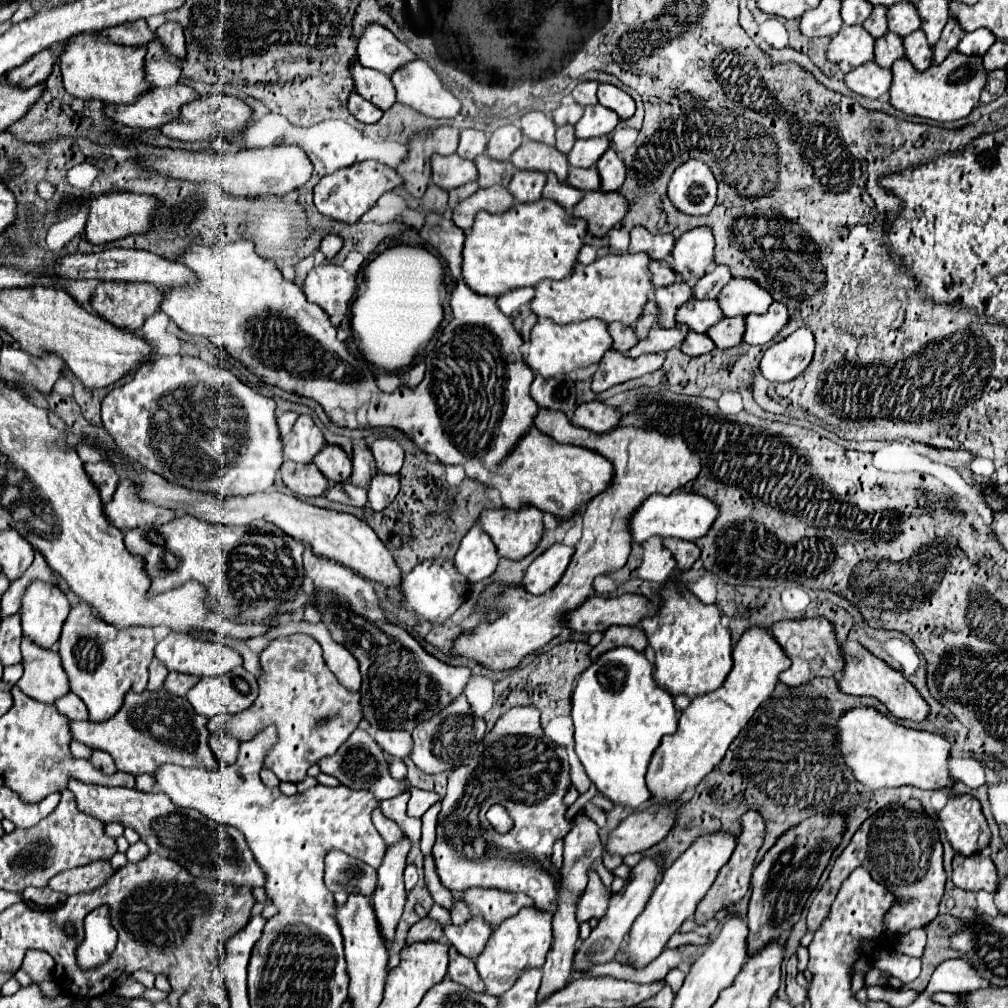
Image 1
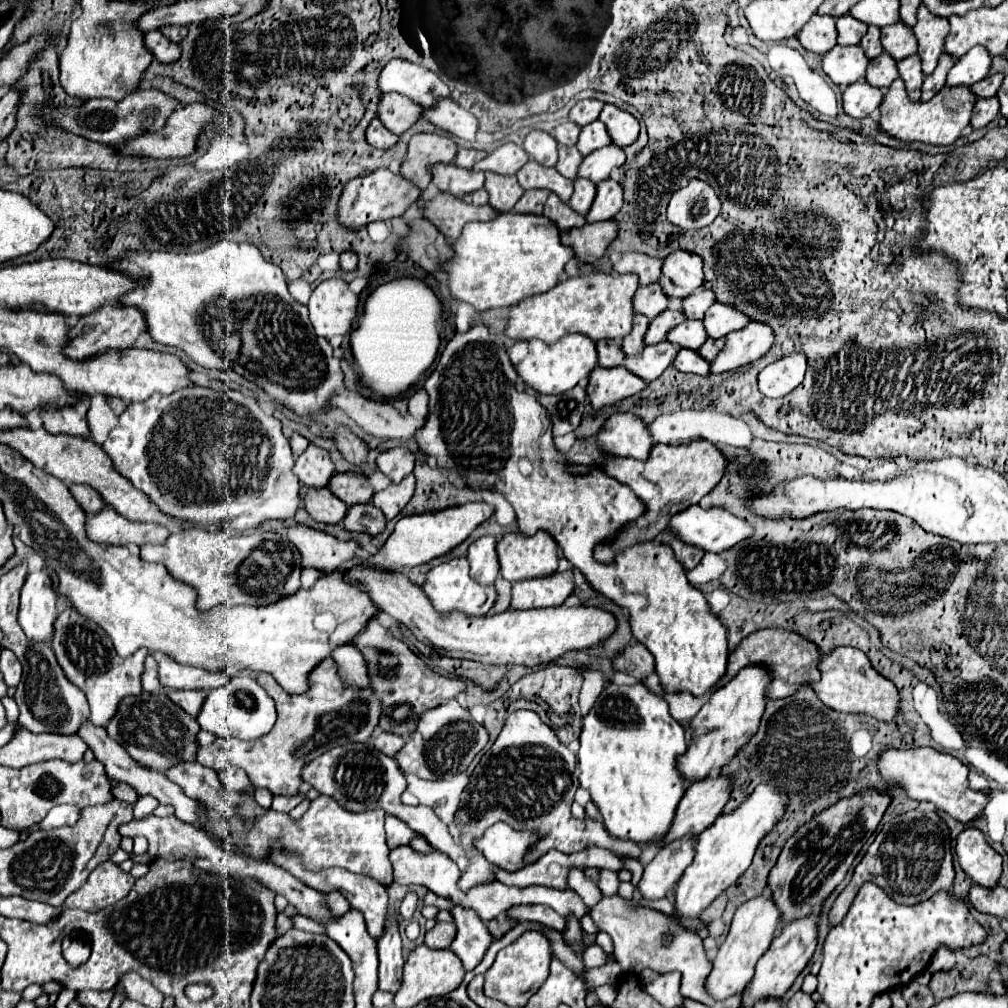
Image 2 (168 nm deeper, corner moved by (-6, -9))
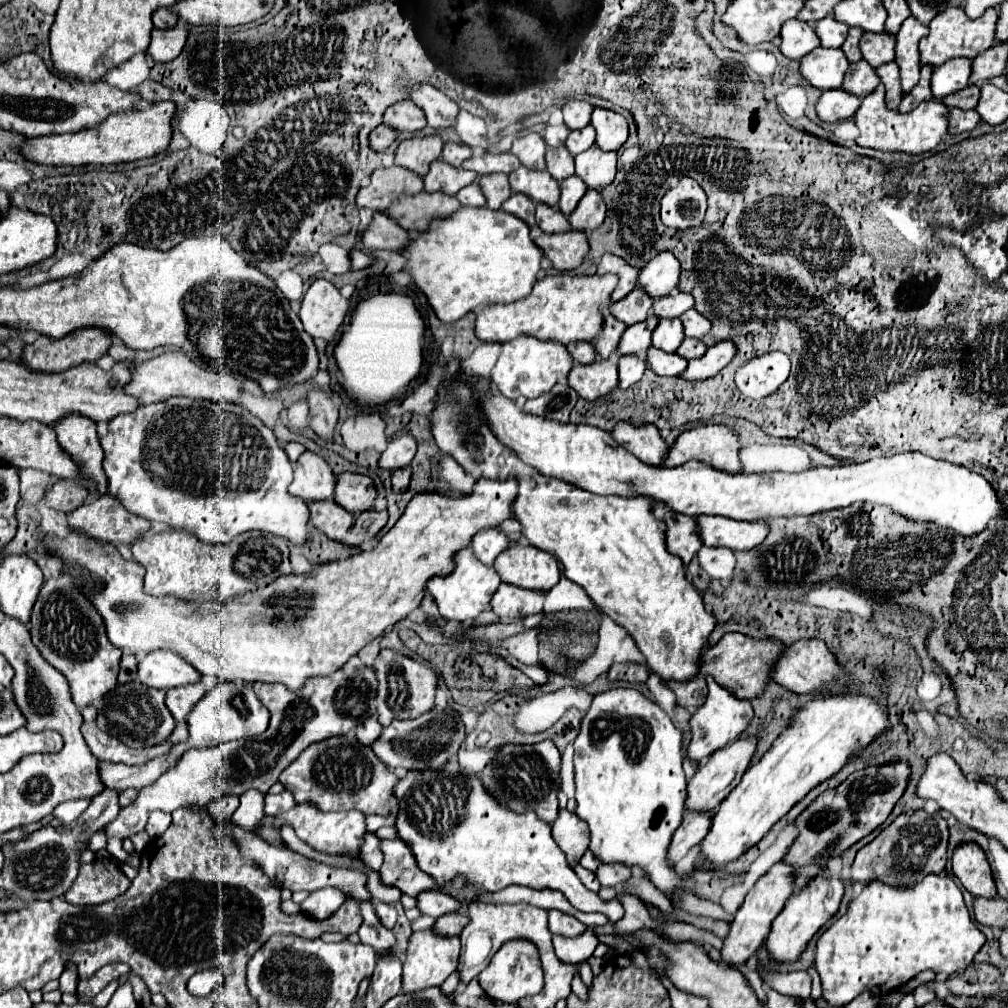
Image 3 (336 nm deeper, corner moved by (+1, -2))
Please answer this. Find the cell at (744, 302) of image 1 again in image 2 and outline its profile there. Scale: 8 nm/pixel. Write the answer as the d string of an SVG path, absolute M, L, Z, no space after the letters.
M713 303L703 317L703 325L711 339L721 339L721 337L727 337L731 331L737 331L749 325L749 317L745 317L741 311L729 305Z

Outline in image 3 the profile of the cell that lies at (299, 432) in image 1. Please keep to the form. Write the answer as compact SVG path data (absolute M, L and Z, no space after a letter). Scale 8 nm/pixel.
M306 450L292 466L294 480L290 484L290 494L300 496L304 502L326 500L334 496L336 476L322 456Z

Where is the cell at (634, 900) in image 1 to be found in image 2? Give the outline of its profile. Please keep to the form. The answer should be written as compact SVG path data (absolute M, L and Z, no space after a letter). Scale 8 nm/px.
M677 839L661 847L655 859L645 867L639 883L641 895L647 899L661 899L667 891L673 891L683 871L691 865L695 855L695 839Z

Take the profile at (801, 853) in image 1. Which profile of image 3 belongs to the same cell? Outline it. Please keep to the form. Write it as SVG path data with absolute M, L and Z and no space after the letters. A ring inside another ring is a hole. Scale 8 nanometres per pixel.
M894 762L886 766L872 766L858 770L850 774L848 780L844 780L838 788L822 792L796 818L798 838L790 846L788 854L782 858L782 862L792 866L794 870L796 890L804 888L812 878L816 878L824 870L826 860L842 856L844 850L848 850L860 838L868 836L874 828L878 828L888 818L894 804L906 790L908 774L910 768L906 762ZM850 790L852 790L852 808L850 808Z

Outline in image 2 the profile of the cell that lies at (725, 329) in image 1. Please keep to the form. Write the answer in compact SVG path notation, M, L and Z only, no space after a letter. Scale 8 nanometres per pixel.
M707 339L705 345L701 345L701 349L697 353L701 357L705 357L705 361L713 361L719 355L723 345L725 345L725 339Z

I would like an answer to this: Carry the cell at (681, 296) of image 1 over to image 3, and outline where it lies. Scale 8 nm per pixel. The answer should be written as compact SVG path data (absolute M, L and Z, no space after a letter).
M650 316L644 322L638 322L634 326L626 328L626 334L622 336L622 342L618 344L620 354L640 354L650 348L652 342L652 332L658 324L658 316Z

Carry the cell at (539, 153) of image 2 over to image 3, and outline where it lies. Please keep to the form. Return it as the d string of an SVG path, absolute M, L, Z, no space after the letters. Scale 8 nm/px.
M526 134L522 138L516 138L510 152L514 156L520 158L522 164L526 164L526 168L532 170L544 170L546 162L544 162L544 152L546 152L546 142L540 134Z

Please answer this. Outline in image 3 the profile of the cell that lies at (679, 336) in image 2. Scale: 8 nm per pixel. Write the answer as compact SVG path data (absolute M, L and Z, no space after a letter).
M680 318L660 320L652 334L652 346L666 352L676 352L682 340L684 340L684 326Z

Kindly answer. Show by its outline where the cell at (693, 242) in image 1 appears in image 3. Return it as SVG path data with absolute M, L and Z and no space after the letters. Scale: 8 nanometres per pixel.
M670 252L656 254L638 276L638 286L642 286L652 298L662 298L678 288L680 282L680 262Z

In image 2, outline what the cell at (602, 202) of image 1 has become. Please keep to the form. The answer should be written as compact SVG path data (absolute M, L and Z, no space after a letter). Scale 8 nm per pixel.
M615 221L587 223L569 233L561 233L561 243L573 247L573 253L581 263L595 263L605 255L609 243L617 237L617 231Z

